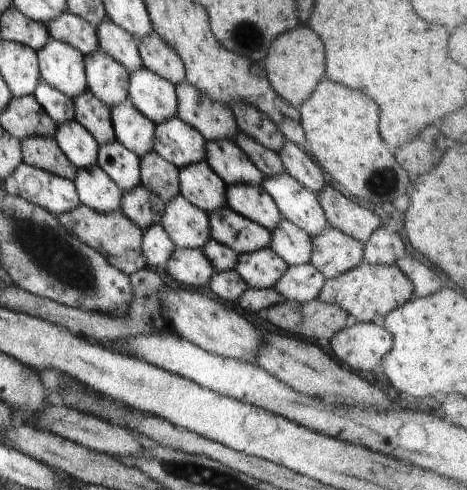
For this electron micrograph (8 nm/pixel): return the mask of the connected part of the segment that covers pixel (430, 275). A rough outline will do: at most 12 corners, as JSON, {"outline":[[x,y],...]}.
{"outline":[[414,256],[395,265],[410,278],[416,296],[442,288],[440,276]]}

